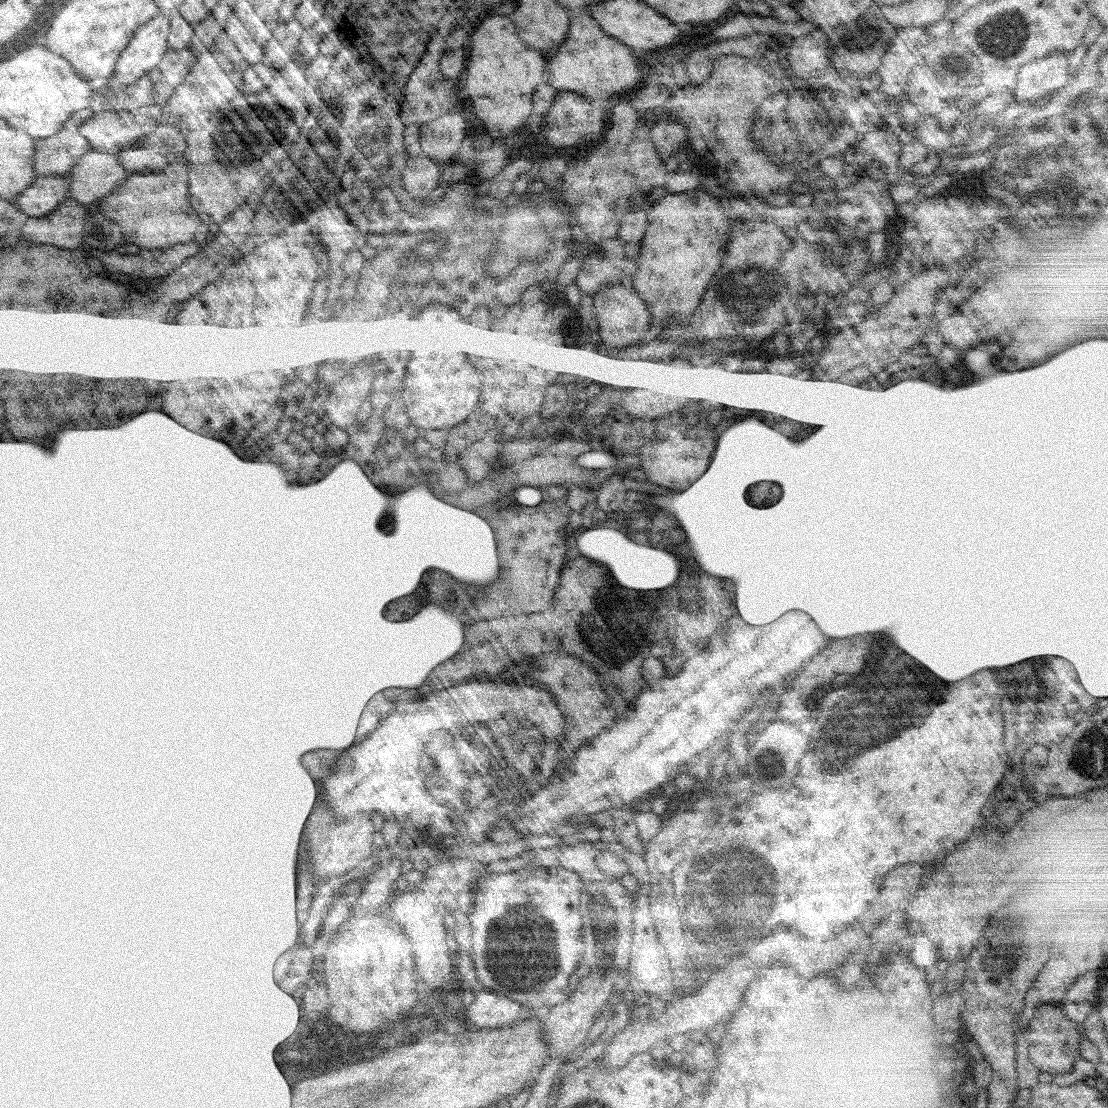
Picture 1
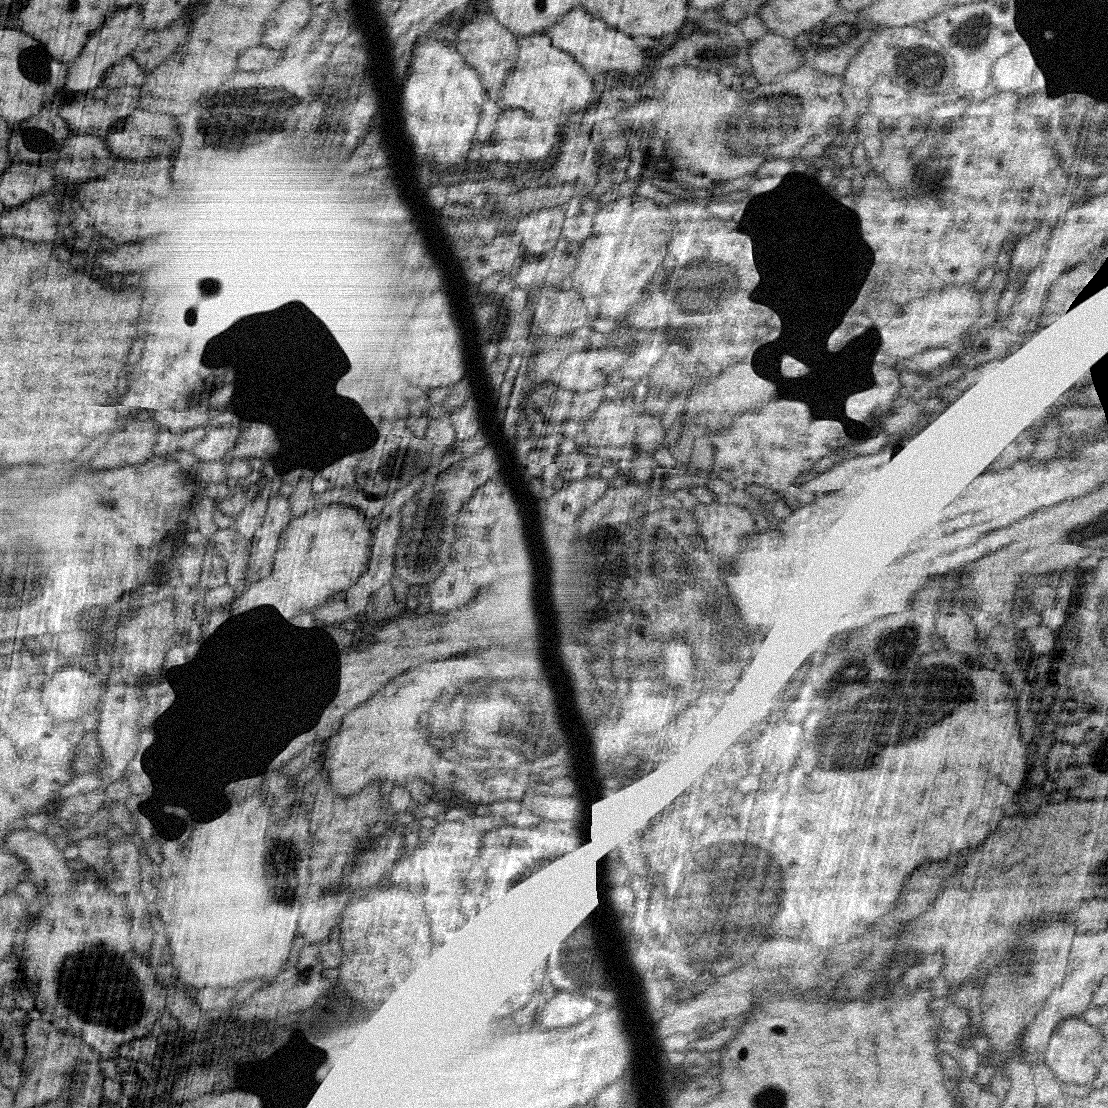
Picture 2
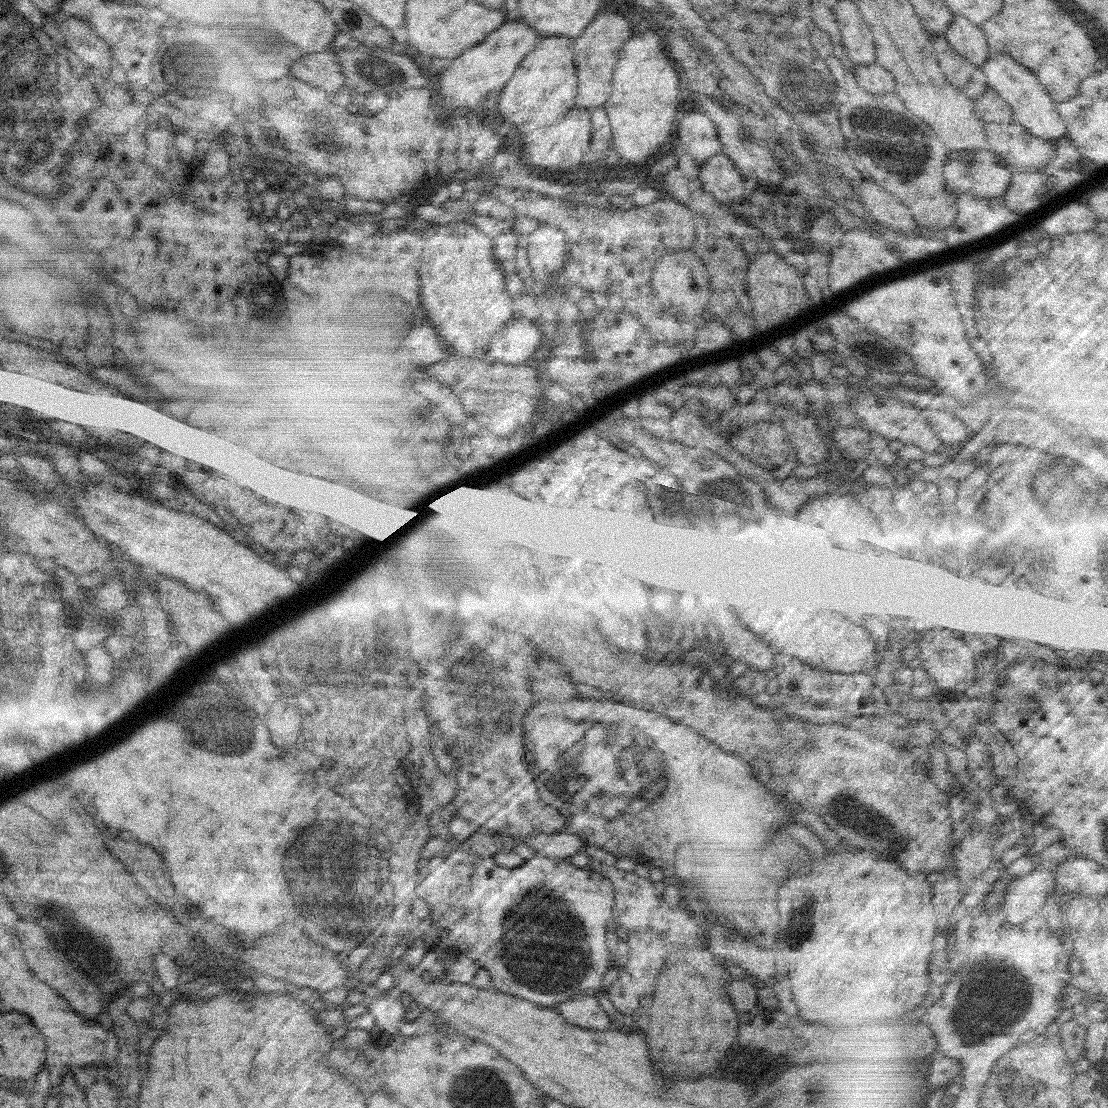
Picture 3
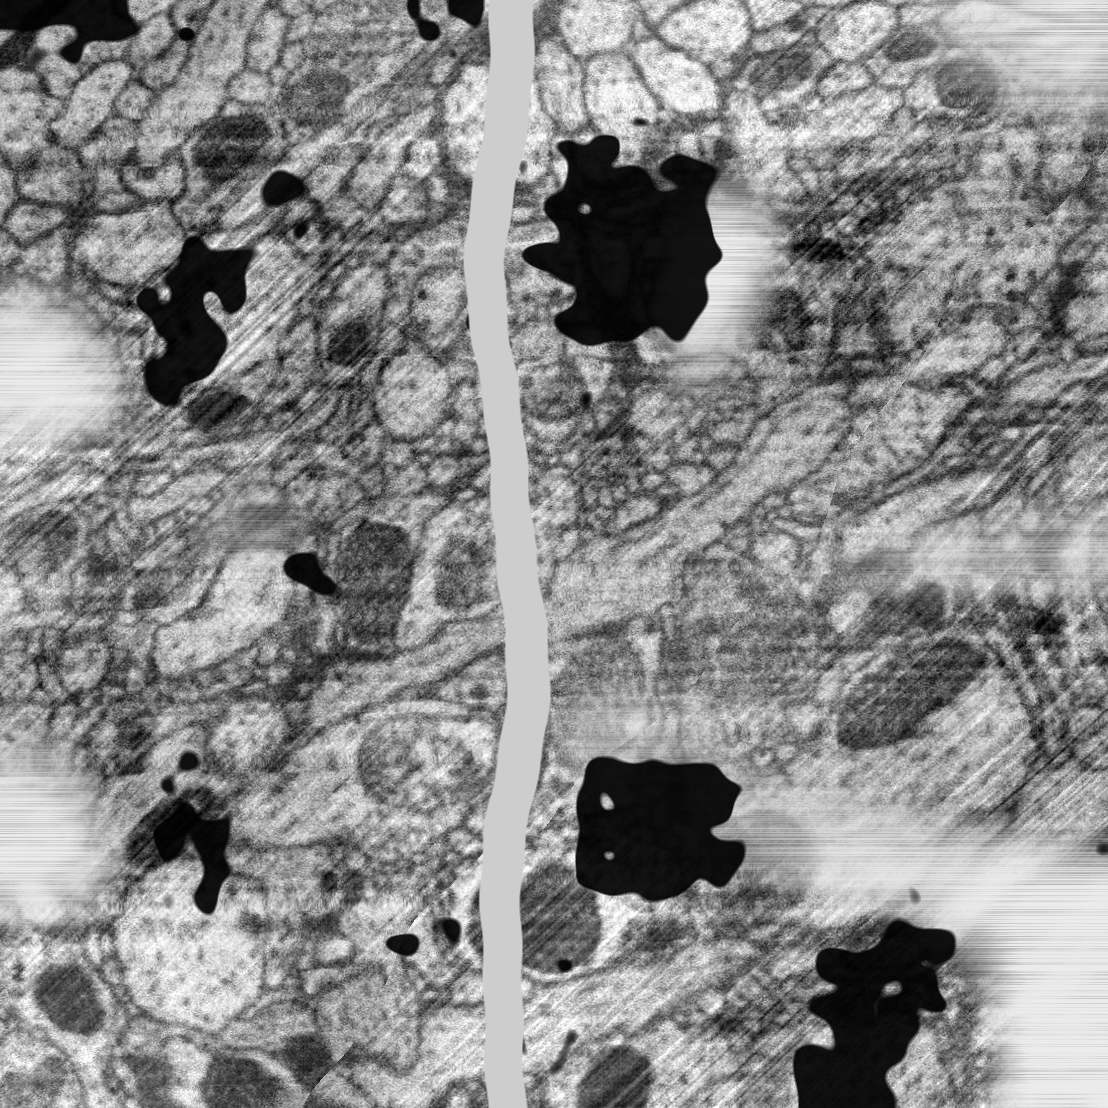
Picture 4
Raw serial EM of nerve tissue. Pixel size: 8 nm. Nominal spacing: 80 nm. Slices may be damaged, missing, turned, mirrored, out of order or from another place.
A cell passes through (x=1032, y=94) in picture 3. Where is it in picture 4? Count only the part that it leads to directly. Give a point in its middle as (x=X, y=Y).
(x=92, y=103)

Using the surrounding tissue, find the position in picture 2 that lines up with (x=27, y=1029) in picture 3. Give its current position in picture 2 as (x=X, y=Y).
(x=1061, y=1040)

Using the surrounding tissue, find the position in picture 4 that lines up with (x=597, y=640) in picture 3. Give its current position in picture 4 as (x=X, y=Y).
(x=434, y=642)

